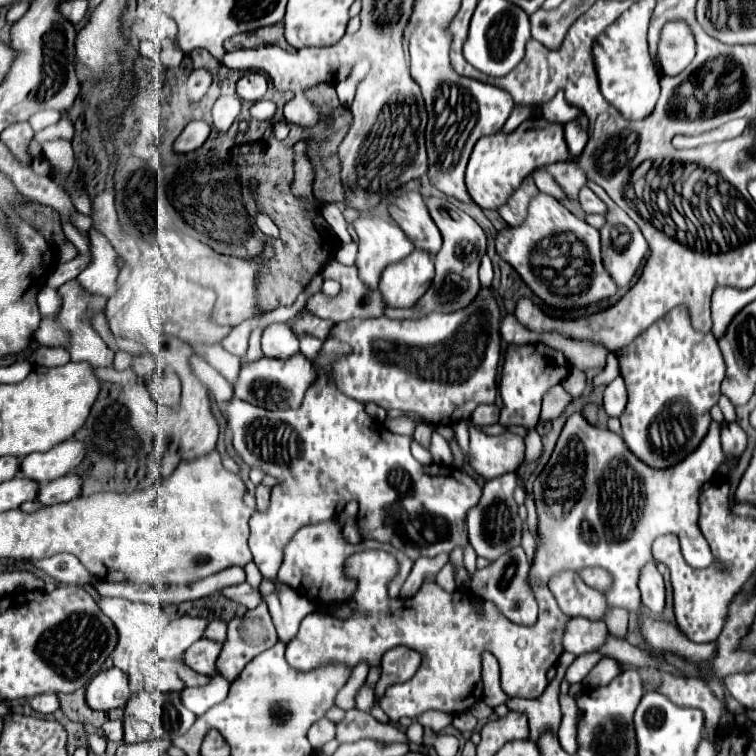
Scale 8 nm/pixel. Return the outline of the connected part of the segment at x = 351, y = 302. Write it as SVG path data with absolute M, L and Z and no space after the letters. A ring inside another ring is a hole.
M331 261L322 271L323 279L334 279L341 284L341 293L333 299L317 293L309 299L307 303L307 311L311 311L315 317L323 317L323 319L331 319L335 323L341 321L351 321L351 319L371 319L371 317L383 317L385 315L385 301L379 289L371 289L367 287L367 283L363 283L359 279L359 273L356 266L346 266L339 261Z

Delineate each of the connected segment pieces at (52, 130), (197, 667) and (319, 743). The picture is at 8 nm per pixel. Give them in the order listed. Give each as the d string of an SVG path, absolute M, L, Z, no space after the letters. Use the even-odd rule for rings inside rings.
M61 115L61 119L59 119L55 125L51 125L51 127L47 127L47 129L35 133L35 139L37 139L39 143L43 143L45 139L53 139L53 137L73 139L73 133L75 133L75 129L73 129L71 119L69 119L67 115Z
M201 639L193 647L189 647L181 657L193 671L211 677L211 675L217 675L215 671L217 671L217 659L219 659L221 647L223 647L221 641Z
M321 719L319 723L315 723L309 731L309 739L311 739L311 745L315 749L321 749L325 743L329 743L331 739L335 739L335 733L337 733L337 723L329 721L329 719Z

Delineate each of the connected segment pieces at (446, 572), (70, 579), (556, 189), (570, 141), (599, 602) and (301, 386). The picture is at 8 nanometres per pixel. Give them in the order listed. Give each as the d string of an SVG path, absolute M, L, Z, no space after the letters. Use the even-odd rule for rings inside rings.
M447 563L447 565L439 571L439 575L435 577L435 583L437 583L439 587L443 587L443 591L455 591L455 581L453 581L453 575L455 575L453 565L451 565L451 563Z
M55 555L49 559L37 559L29 561L35 569L41 569L49 577L53 577L59 585L87 585L91 581L91 575L87 569L73 557L73 555Z
M537 169L533 173L533 179L535 179L535 185L539 187L539 191L545 191L549 195L553 195L555 199L563 199L563 195L567 195L565 191L561 191L561 187L557 185L557 181L553 179L553 175L547 171L547 169Z
M575 121L565 125L565 141L569 147L569 155L575 159L583 153L585 145L587 145L587 133L583 129L579 129L579 125Z
M564 571L549 579L549 589L555 595L559 608L569 617L587 617L587 619L603 619L607 603L603 593L587 587L579 575L572 571Z
M301 353L289 359L269 359L243 361L241 371L235 383L235 397L247 403L253 403L263 409L293 409L301 405L301 399L307 387L315 381L315 371L311 371L311 361Z

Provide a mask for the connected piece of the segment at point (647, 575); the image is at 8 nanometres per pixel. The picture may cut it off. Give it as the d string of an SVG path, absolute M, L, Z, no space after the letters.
M649 561L649 563L641 569L639 589L641 589L643 605L645 605L653 615L661 615L661 613L663 613L663 605L665 605L665 585L663 585L661 573L657 571L655 561Z

